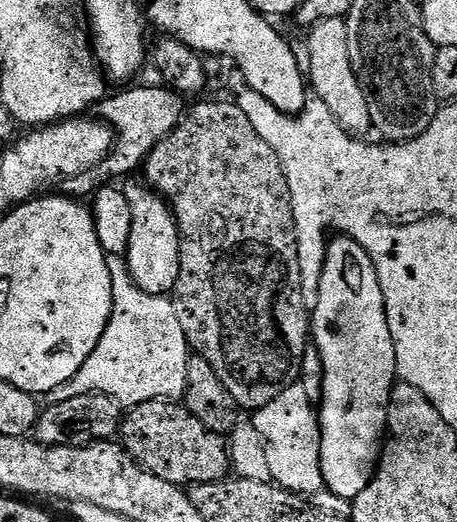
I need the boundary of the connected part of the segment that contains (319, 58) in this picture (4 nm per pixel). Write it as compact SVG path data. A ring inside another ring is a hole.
M327 18L321 22L315 22L307 31L308 34L308 62L306 58L306 78L310 83L310 90L315 97L322 100L322 104L326 104L326 108L330 108L330 112L334 112L334 120L338 120L338 124L343 130L348 131L353 136L364 136L372 130L372 121L370 120L370 104L366 104L366 92L362 92L362 88L358 84L358 76L354 76L354 64L350 64L350 36L348 35L348 24L344 18Z

